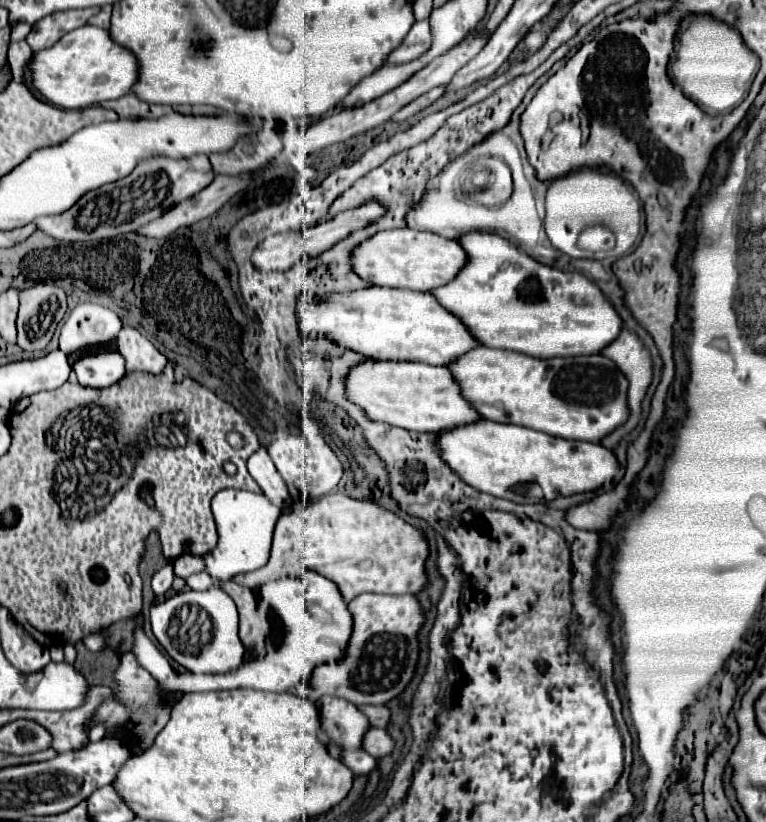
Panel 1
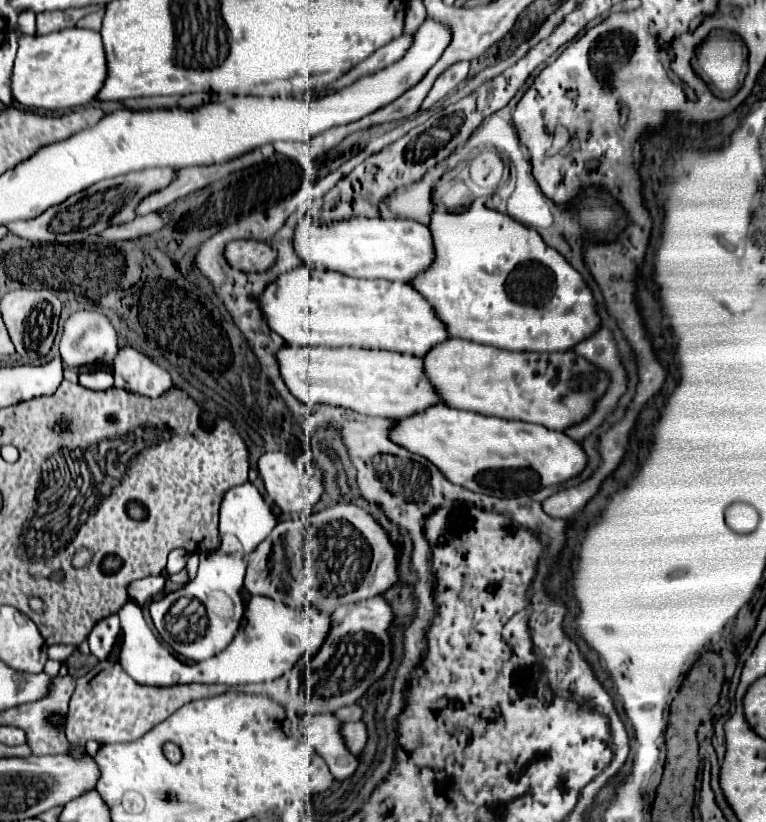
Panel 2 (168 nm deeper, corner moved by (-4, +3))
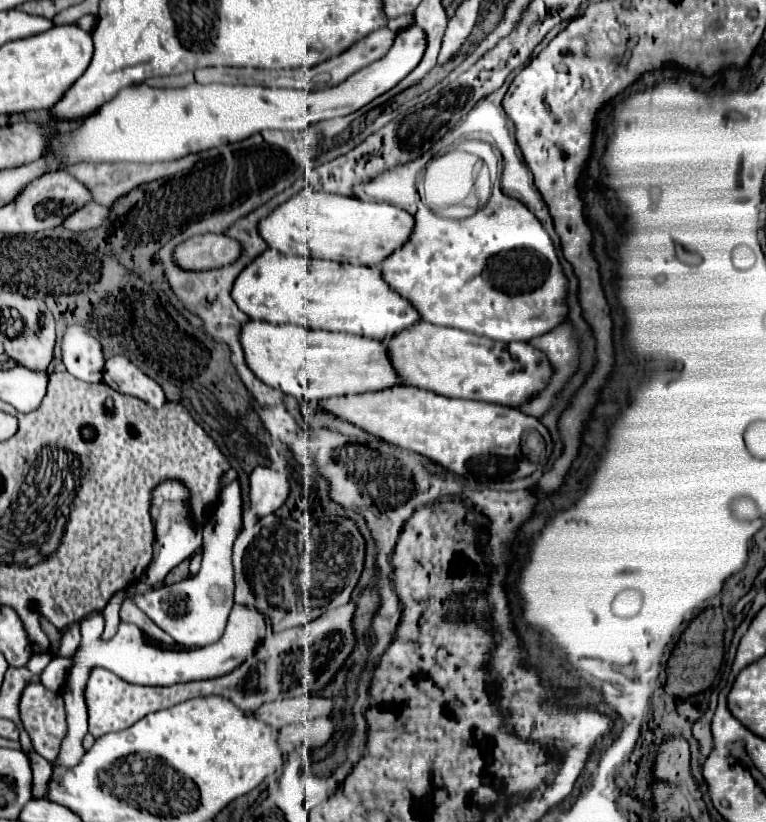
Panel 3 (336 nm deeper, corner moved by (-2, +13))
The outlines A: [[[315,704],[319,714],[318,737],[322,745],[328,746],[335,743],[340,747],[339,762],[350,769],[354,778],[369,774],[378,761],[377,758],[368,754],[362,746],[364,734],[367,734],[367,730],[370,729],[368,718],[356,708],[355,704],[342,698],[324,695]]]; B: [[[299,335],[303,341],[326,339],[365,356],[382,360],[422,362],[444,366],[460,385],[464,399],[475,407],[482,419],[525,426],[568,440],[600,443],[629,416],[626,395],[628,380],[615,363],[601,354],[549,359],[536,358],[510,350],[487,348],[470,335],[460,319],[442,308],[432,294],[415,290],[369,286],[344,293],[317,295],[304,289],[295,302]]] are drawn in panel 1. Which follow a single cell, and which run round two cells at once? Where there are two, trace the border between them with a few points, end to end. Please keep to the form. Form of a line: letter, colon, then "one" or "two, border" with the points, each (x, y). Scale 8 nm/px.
A: one
B: two, border (480, 346), (478, 345), (470, 349), (446, 366)

